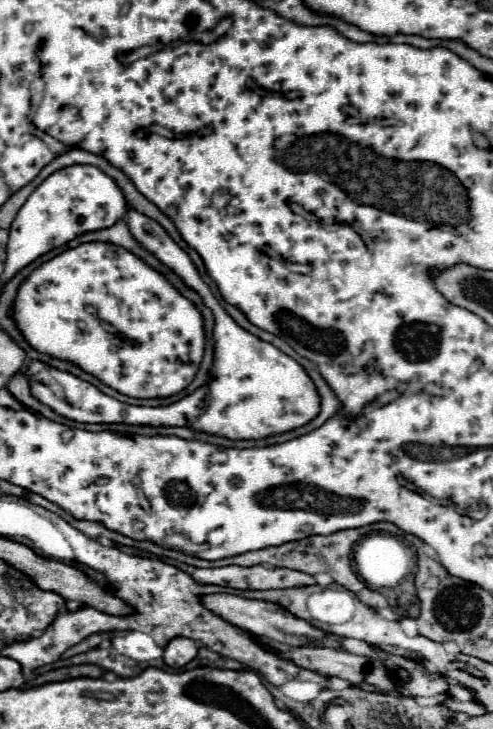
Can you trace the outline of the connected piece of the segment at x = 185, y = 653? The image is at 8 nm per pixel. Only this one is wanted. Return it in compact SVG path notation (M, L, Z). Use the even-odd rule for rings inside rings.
M173 638L167 646L165 646L165 654L163 660L167 666L171 668L183 668L185 664L189 664L193 658L197 656L197 644L189 638Z

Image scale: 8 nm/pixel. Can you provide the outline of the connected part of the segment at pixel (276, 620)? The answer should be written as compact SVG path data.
M211 594L201 598L203 606L209 608L213 614L225 618L227 622L235 624L237 628L247 630L253 636L265 636L269 640L277 640L277 644L285 644L289 648L299 648L299 646L321 646L321 648L341 648L343 642L339 636L329 634L301 618L295 618L289 614L285 608L273 602L261 602L261 600L245 600L233 594Z

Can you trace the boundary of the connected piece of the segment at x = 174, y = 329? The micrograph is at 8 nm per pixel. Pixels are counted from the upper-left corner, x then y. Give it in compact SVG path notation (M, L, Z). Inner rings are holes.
M105 242L69 248L35 268L17 290L13 320L27 344L37 352L73 362L103 384L131 398L165 398L181 392L195 378L205 348L203 318L197 308L137 256ZM85 306L93 306L97 318ZM101 320L109 322L115 332L103 328Z

